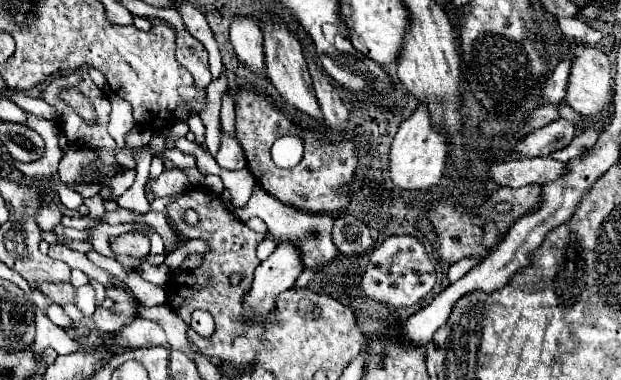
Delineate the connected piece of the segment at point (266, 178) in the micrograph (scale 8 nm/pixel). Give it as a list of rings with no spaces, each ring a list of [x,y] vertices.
[[[242,89],[238,101],[236,101],[236,139],[242,145],[248,161],[250,173],[256,177],[256,181],[278,201],[292,205],[296,209],[308,211],[308,213],[338,213],[350,205],[346,185],[350,183],[354,169],[356,169],[356,145],[350,141],[340,141],[336,145],[322,143],[312,137],[308,131],[300,131],[298,135],[304,141],[304,157],[302,161],[292,169],[276,167],[270,157],[270,147],[278,137],[284,135],[296,135],[296,125],[292,125],[274,105],[270,105],[264,97],[258,97],[254,93],[248,93]]]

